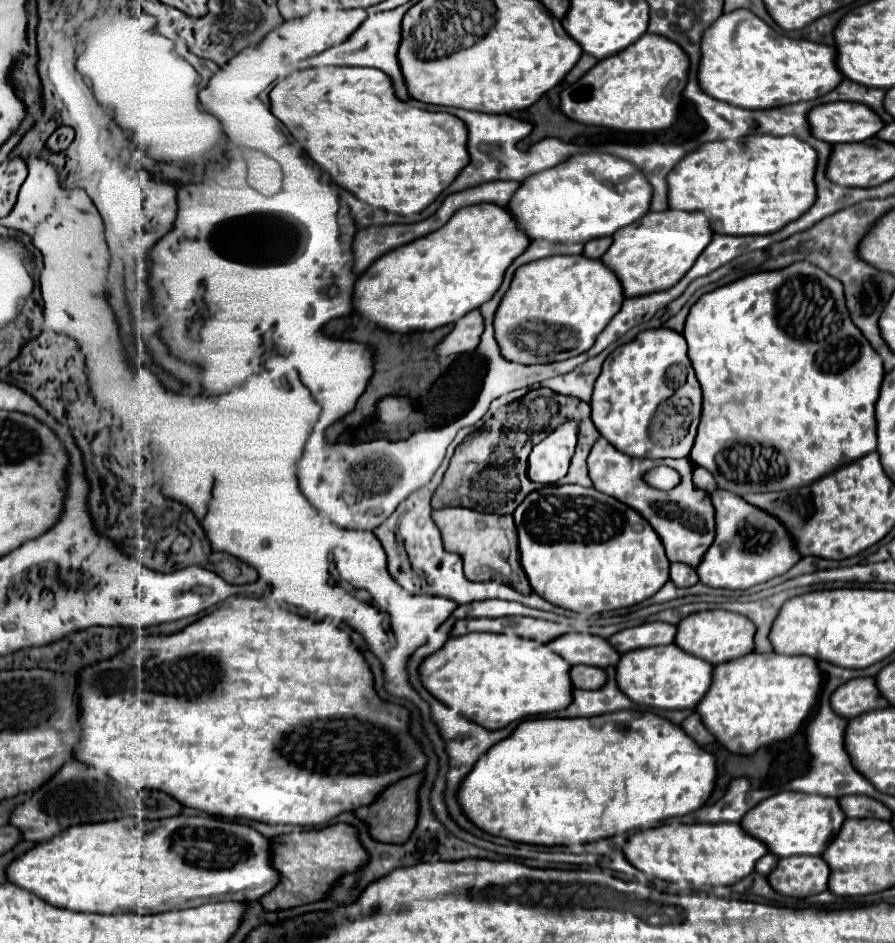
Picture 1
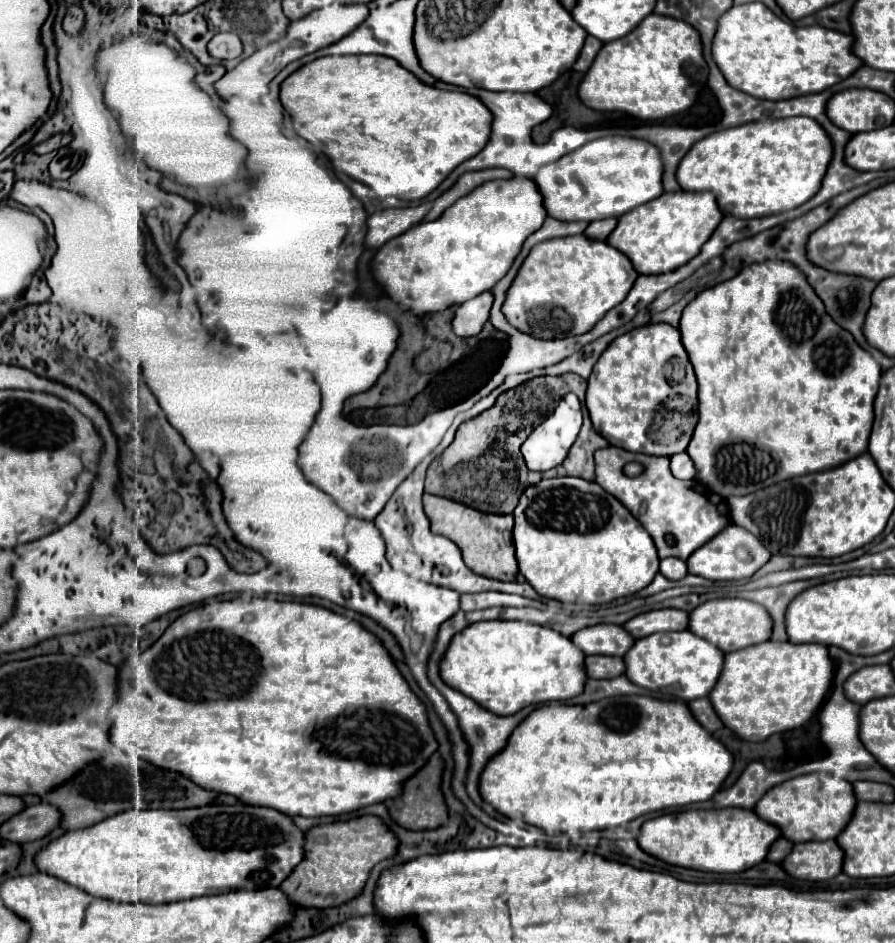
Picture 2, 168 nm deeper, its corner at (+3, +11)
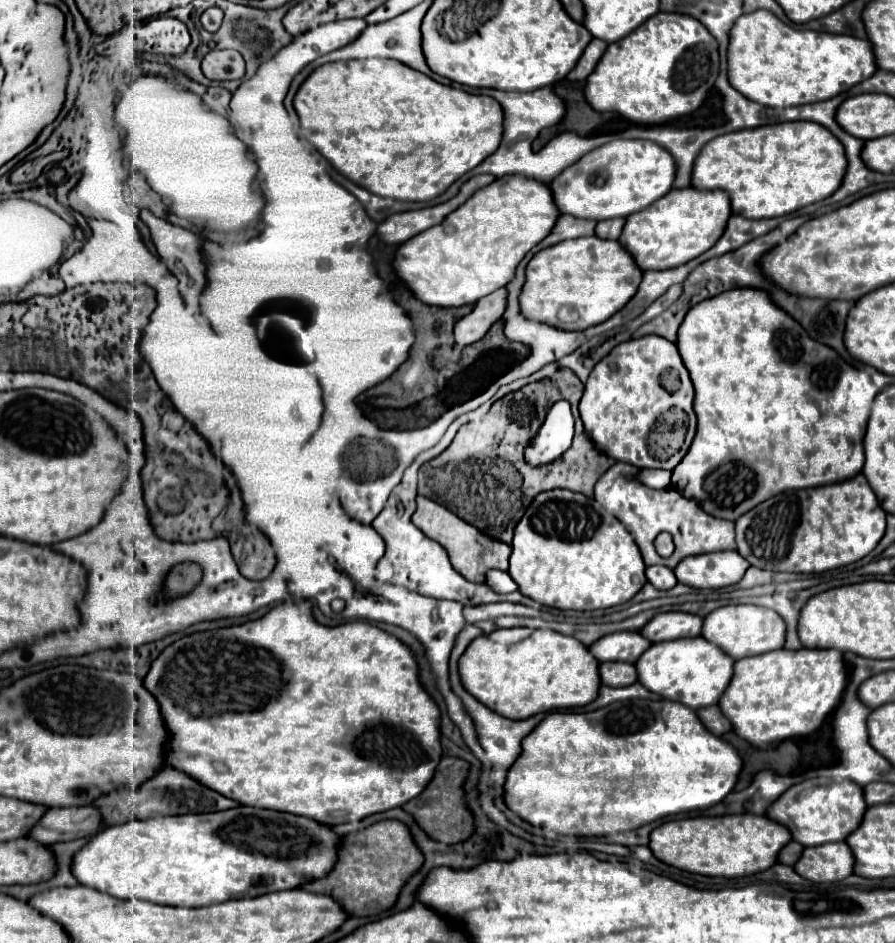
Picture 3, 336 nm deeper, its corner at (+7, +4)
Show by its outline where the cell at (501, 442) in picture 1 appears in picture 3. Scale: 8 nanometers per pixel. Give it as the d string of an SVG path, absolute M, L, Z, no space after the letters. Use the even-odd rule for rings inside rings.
M559 369L551 377L529 383L519 391L495 401L489 413L477 423L463 425L453 443L419 471L419 495L441 503L463 521L475 525L485 535L511 543L513 529L533 497L549 489L569 489L593 497L593 485L601 473L605 473L615 461L601 453L597 445L587 437L577 405L583 395L583 383L571 369ZM559 399L567 399L575 415L575 441L553 463L533 469L525 465L523 449L531 439L531 427L539 427L551 405Z

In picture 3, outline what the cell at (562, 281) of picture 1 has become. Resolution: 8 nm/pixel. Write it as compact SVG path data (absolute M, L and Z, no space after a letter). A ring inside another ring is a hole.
M591 235L591 237L561 241L557 245L541 249L527 263L525 275L527 275L527 281L519 295L519 311L525 319L531 319L561 331L585 331L597 323L607 321L611 315L615 315L635 295L643 273L637 269L633 257L617 241L605 241Z

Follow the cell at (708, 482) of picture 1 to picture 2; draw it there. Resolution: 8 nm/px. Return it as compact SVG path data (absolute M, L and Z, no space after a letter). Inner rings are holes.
M681 452L681 454L675 454L669 458L669 468L671 468L671 474L675 478L681 478L681 480L695 480L695 466L689 458L687 452Z

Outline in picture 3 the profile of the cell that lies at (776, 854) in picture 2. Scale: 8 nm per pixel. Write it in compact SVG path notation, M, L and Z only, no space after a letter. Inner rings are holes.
M789 841L781 851L779 851L779 863L783 863L783 865L793 865L799 857L801 857L801 851L803 851L803 847L797 843L797 841Z

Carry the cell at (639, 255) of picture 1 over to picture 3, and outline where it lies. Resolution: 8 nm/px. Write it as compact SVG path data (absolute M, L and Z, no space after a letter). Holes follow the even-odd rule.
M671 189L657 203L649 205L649 209L629 215L617 241L631 253L641 271L665 271L685 265L713 247L723 235L729 215L731 205L723 191Z

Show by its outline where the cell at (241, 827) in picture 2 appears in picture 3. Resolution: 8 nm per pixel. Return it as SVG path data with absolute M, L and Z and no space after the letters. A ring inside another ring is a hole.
M239 805L217 813L157 817L145 821L131 819L123 825L107 827L93 835L73 855L71 873L79 885L119 899L143 899L173 907L205 907L233 897L259 897L273 891L295 889L305 881L325 877L333 867L333 845L337 845L337 841L339 837L329 827L313 819Z

